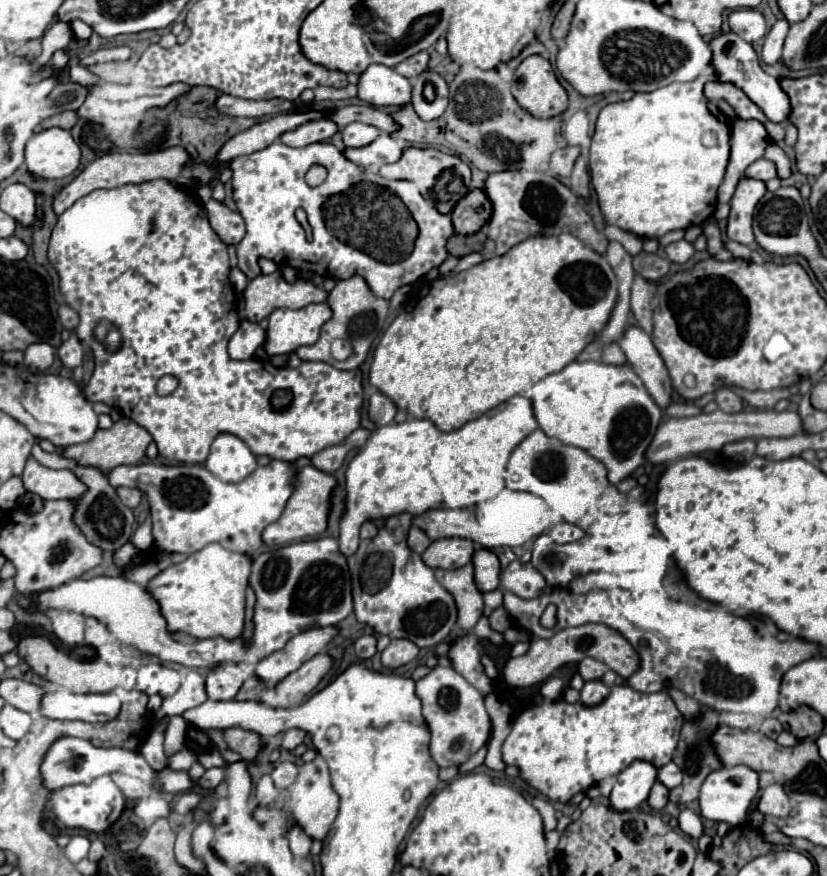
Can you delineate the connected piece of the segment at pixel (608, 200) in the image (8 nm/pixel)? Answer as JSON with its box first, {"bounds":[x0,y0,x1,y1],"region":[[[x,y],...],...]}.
{"bounds":[589,79,729,237],"region":[[[695,79],[689,83],[671,83],[667,87],[659,87],[651,93],[635,93],[629,101],[617,101],[611,105],[605,105],[599,113],[597,119],[597,127],[593,133],[593,141],[591,141],[591,151],[589,151],[589,167],[591,167],[591,185],[597,193],[597,201],[601,207],[601,213],[605,217],[607,225],[615,225],[623,231],[635,233],[639,237],[663,237],[669,231],[675,229],[687,229],[691,225],[701,225],[703,221],[707,221],[713,211],[715,211],[715,197],[717,197],[717,187],[723,181],[725,175],[725,167],[729,161],[729,119],[717,109],[717,115],[711,111],[707,97],[703,95],[703,79]]]}

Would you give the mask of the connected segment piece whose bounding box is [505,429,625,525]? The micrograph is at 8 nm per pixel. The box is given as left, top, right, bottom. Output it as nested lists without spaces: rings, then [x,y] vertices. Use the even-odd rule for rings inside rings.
[[[541,429],[527,435],[511,453],[507,463],[505,485],[515,491],[529,491],[549,503],[549,507],[563,515],[569,523],[581,523],[581,517],[593,513],[619,513],[625,505],[621,493],[609,485],[605,465],[587,455],[579,447],[561,445],[557,439],[549,439]]]

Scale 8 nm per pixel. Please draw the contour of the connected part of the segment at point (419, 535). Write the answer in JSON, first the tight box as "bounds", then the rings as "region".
{"bounds":[409,525,431,553],"region":[[[413,525],[411,531],[409,531],[409,547],[411,547],[413,551],[417,551],[417,553],[423,553],[429,545],[431,545],[431,539],[427,537],[427,533]]]}

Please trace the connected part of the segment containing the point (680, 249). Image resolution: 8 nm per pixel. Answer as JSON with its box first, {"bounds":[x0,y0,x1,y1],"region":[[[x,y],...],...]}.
{"bounds":[665,239,695,263],"region":[[[683,239],[683,241],[675,241],[675,243],[667,245],[665,247],[665,253],[667,253],[667,257],[673,263],[687,263],[693,257],[695,247],[693,247],[693,243],[689,243],[689,241]]]}

